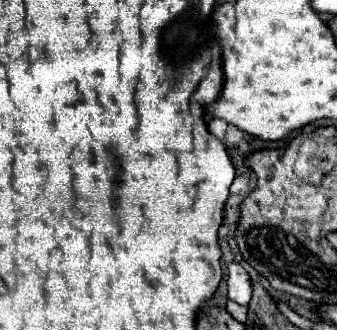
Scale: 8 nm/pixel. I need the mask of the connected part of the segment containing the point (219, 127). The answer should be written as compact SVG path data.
M206 117L206 123L208 130L211 134L214 134L218 139L223 140L226 130L228 128L228 123L220 118Z

